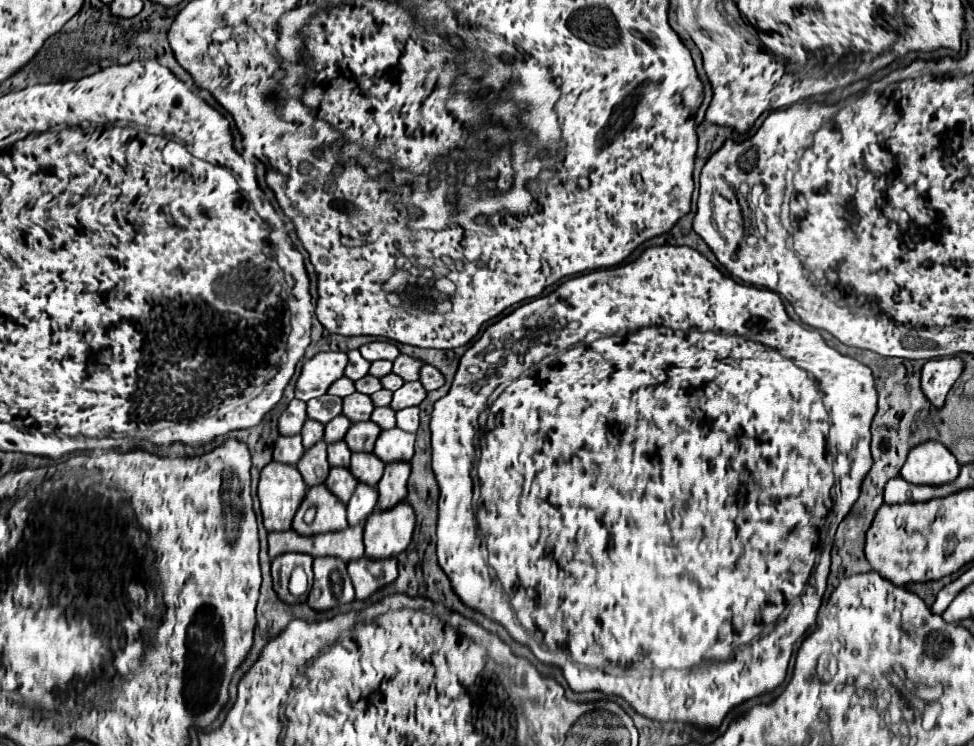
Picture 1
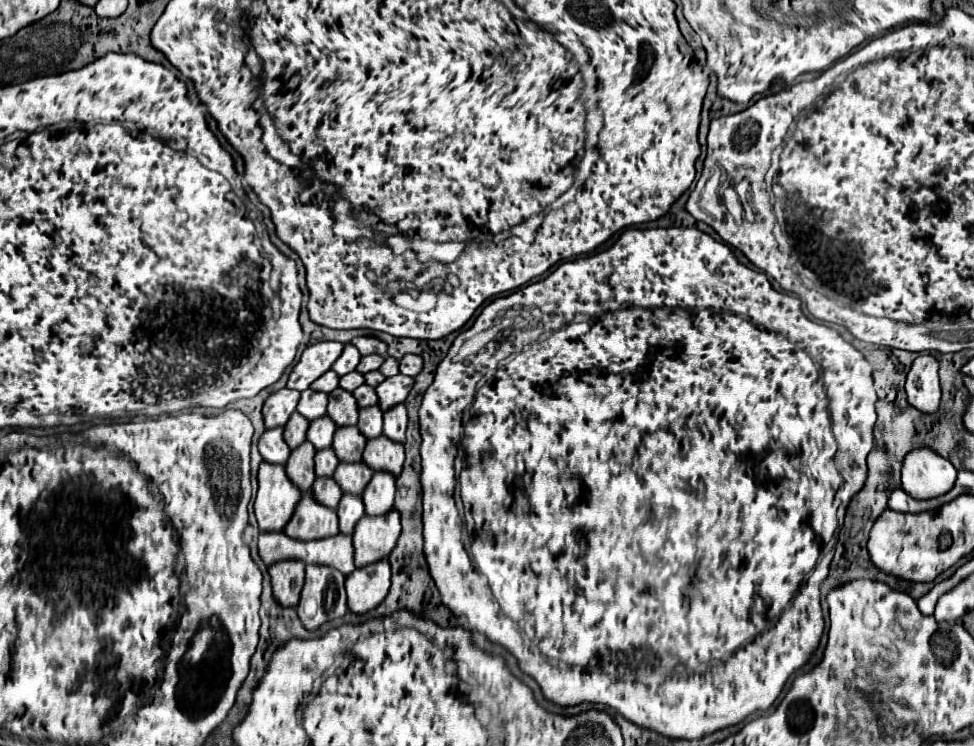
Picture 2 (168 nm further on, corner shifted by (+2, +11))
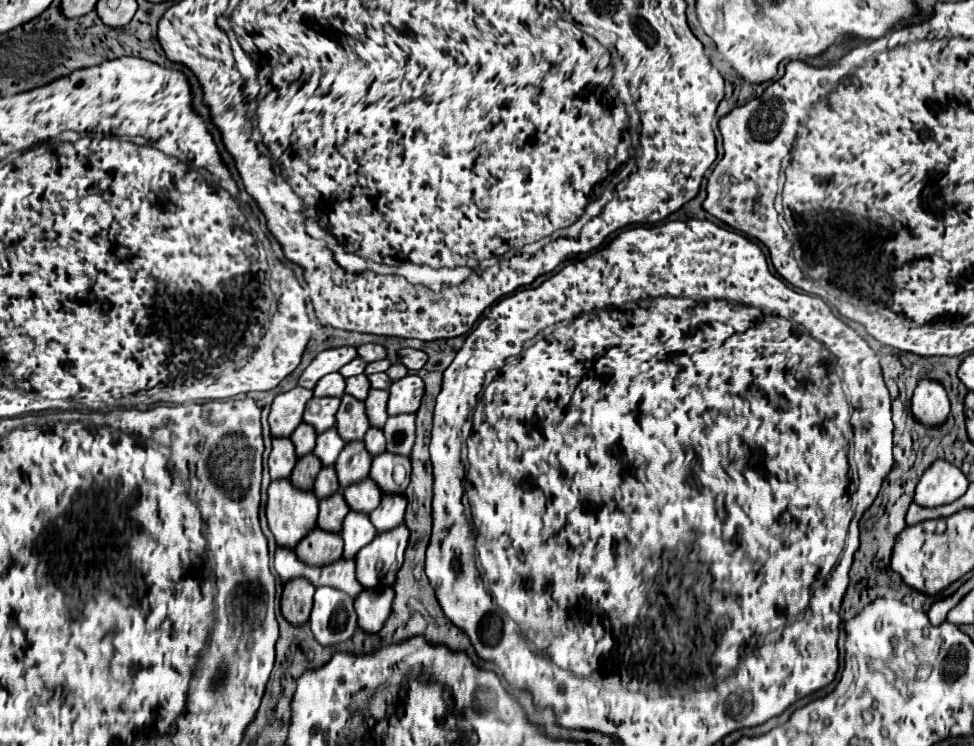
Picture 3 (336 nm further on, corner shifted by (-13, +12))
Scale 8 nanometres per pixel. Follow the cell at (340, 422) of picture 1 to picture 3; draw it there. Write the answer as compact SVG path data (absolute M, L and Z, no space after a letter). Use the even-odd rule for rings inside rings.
M330 428L328 432L324 432L324 434L320 434L316 438L314 454L318 456L322 466L332 466L336 462L336 458L338 458L342 448L344 448L344 440L338 436L336 428Z

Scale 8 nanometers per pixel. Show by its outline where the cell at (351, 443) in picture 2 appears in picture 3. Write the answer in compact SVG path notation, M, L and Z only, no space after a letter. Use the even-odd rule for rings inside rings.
M362 442L346 444L334 464L336 476L340 480L340 492L344 492L344 488L368 478L370 464L372 464L372 456L366 452Z

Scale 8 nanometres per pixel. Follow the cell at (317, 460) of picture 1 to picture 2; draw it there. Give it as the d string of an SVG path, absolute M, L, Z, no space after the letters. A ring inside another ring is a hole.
M305 441L303 445L299 445L297 449L291 451L291 457L285 465L289 479L305 493L313 481L315 481L315 473L313 473L313 465L315 465L315 449L313 445L309 445L309 441Z

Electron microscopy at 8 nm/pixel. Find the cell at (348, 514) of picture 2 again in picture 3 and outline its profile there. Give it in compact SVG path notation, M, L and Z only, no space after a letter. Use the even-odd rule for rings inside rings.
M350 512L344 518L344 526L340 532L344 540L344 552L342 558L354 558L360 548L370 544L376 536L376 528L372 528L372 522L366 514L360 512Z

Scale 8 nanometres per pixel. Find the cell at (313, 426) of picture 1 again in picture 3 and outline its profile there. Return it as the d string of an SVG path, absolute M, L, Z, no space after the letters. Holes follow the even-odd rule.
M302 422L302 424L292 432L290 440L292 440L294 448L296 448L296 456L306 456L306 454L310 454L310 452L314 450L316 432L312 430L312 426L308 426L308 424Z

